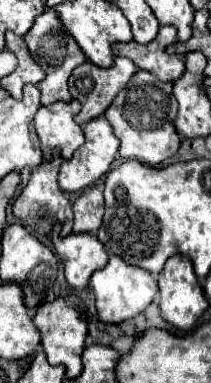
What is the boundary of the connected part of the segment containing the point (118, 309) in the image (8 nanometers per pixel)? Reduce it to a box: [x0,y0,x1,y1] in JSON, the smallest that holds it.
[91,256,159,324]

